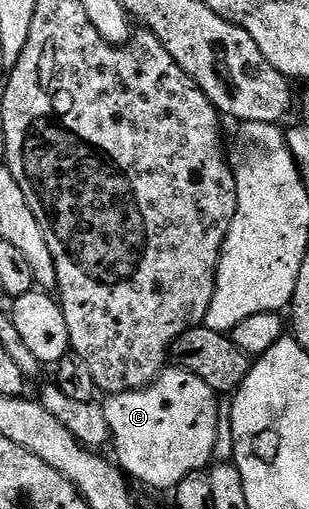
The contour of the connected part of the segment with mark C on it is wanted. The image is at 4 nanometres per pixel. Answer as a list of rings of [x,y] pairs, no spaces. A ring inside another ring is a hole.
[[[168,377],[159,379],[144,389],[109,394],[105,398],[106,401],[101,402],[101,407],[104,411],[104,419],[108,419],[112,449],[118,452],[116,461],[122,472],[133,478],[135,482],[143,481],[154,489],[173,491],[180,483],[180,479],[184,479],[184,475],[201,473],[207,468],[206,464],[211,464],[213,444],[216,443],[217,437],[220,397],[213,391],[178,393],[177,379]]]

